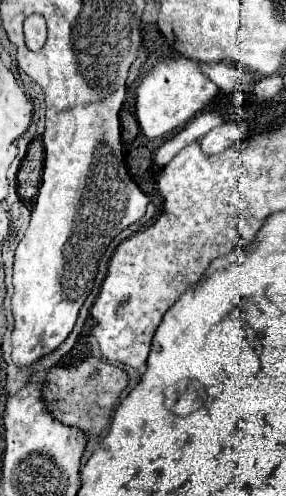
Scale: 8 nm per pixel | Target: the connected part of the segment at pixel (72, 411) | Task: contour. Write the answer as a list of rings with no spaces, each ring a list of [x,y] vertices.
[[[87,358],[77,366],[53,366],[43,382],[41,394],[47,410],[63,424],[79,428],[89,440],[101,440],[111,426],[113,410],[127,386],[127,372],[101,358]]]

